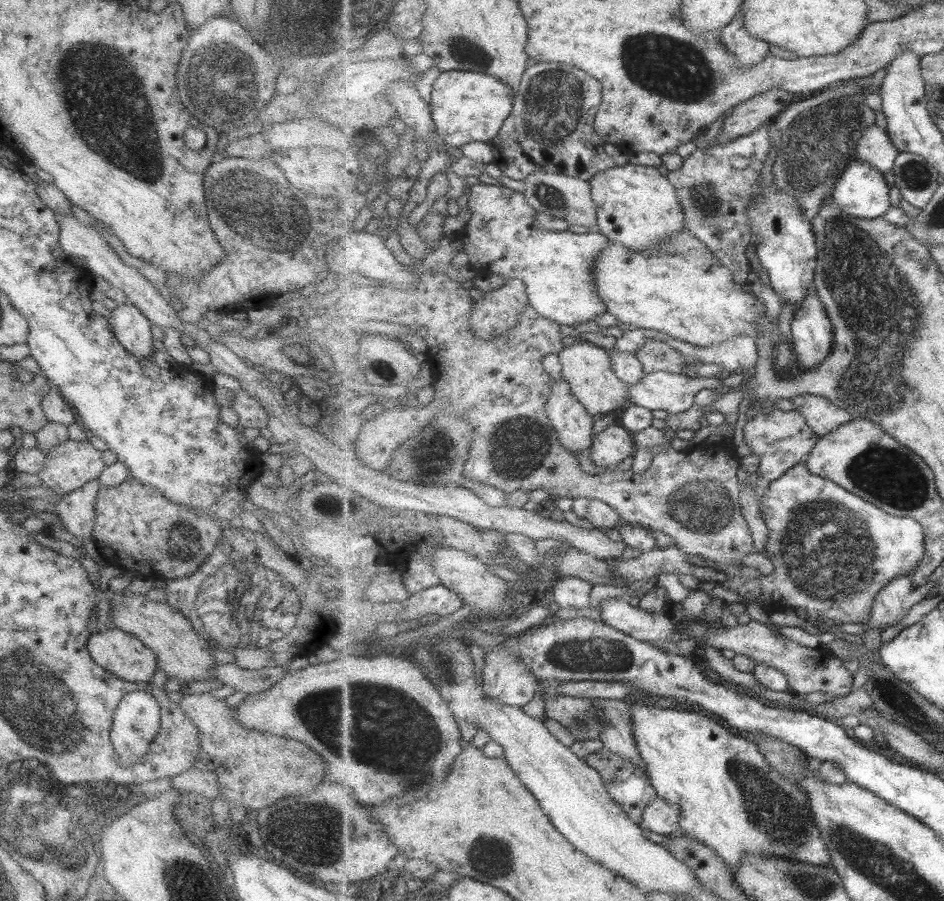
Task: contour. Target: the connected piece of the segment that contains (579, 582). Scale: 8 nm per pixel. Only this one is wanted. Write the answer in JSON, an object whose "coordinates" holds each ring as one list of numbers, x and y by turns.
{"coordinates":[[559,575,555,578,553,585,554,601,562,608,583,608,591,607,591,590,593,584,585,579]]}

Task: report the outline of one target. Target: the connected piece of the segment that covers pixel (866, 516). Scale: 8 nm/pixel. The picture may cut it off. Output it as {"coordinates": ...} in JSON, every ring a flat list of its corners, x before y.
{"coordinates":[[806,464,793,466,784,477,770,483,768,491,761,498,760,511,769,530,765,556,773,562,774,571,759,579,731,574,720,584,747,600,753,600,767,613,801,607,806,608,811,621,826,625,865,622,872,616,877,593,896,576,913,574,916,566,923,561,926,551,924,528,915,518,889,514,836,482,812,474]]}

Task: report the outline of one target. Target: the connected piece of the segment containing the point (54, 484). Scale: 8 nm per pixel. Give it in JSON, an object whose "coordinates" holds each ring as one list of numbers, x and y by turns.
{"coordinates":[[65,440,44,454,43,468,39,470,37,476,41,480,40,485,42,487,65,494,83,486,83,484,90,480,97,479,104,469,105,466,102,462,101,452,95,450,88,440]]}

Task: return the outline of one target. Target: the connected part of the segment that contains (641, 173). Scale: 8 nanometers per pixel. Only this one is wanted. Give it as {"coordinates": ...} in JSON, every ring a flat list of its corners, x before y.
{"coordinates":[[626,163,623,166,615,165,599,174,591,180,591,197,595,201,598,210,598,226,611,242,624,244,633,250,644,251,660,245,673,233,686,228,684,208,681,207,680,196,676,186,657,170,657,167,643,166]]}

